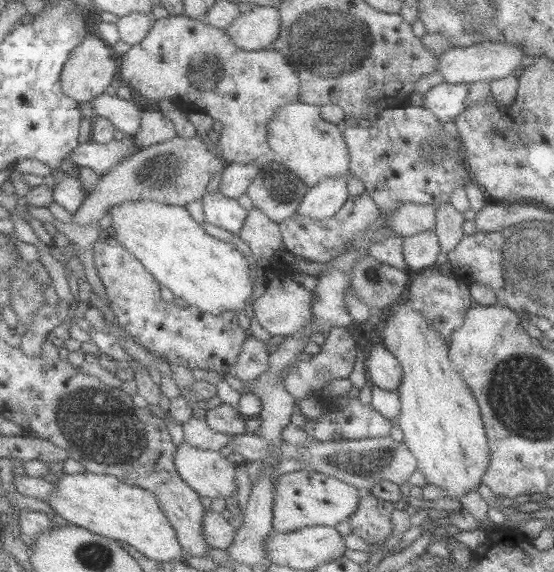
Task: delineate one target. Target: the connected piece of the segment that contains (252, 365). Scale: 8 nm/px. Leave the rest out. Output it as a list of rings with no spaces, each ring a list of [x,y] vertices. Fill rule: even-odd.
[[[249,337],[246,350],[241,354],[236,365],[229,370],[228,375],[246,382],[256,381],[264,376],[270,365],[270,355],[266,349],[260,338]]]

